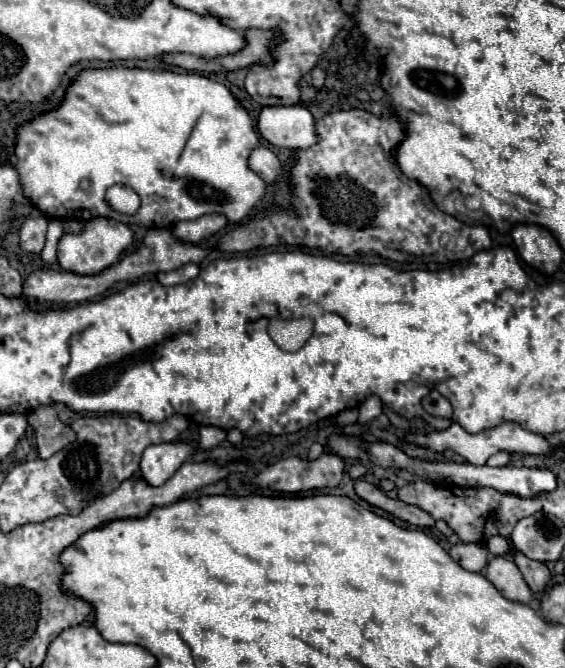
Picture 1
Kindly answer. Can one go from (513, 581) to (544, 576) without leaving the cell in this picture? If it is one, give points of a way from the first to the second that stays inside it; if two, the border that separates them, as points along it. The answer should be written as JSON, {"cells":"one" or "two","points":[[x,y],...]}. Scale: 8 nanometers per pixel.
{"cells":"two","points":[[512,557],[535,597]]}

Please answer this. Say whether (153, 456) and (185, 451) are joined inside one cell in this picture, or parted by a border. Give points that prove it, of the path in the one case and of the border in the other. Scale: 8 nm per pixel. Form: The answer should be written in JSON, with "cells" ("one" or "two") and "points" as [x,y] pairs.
{"cells":"one","points":[[152,452]]}

